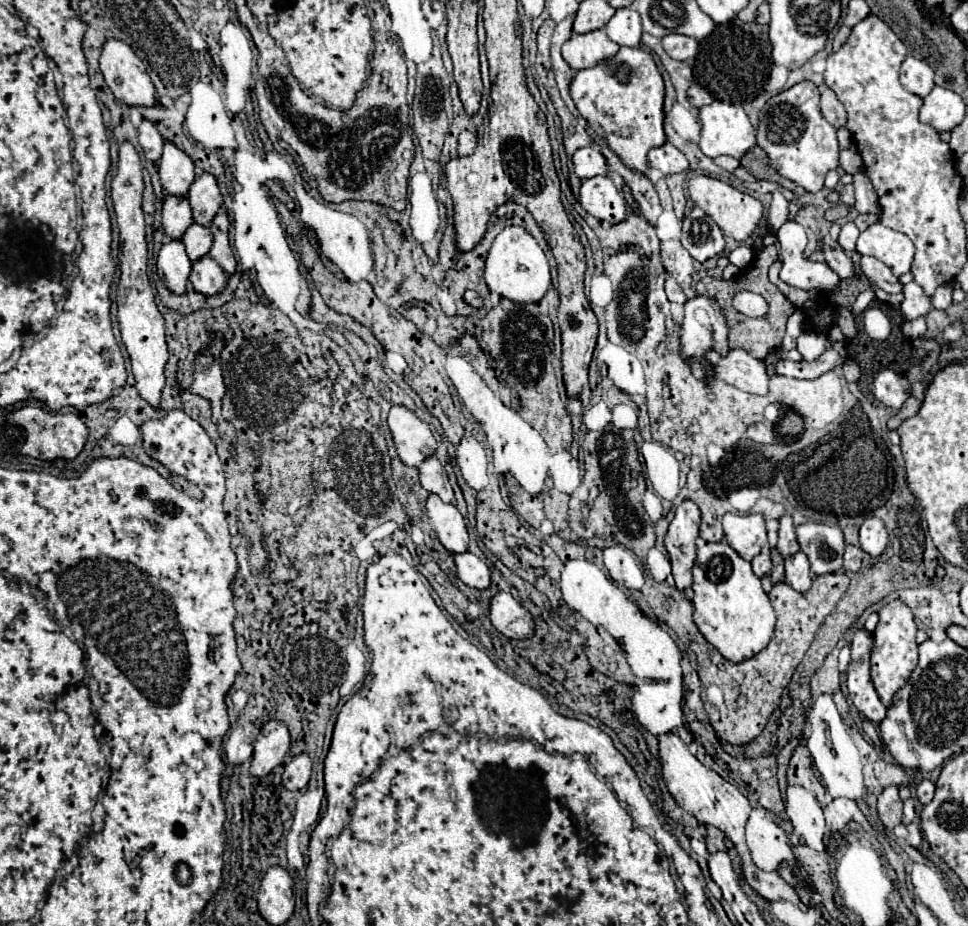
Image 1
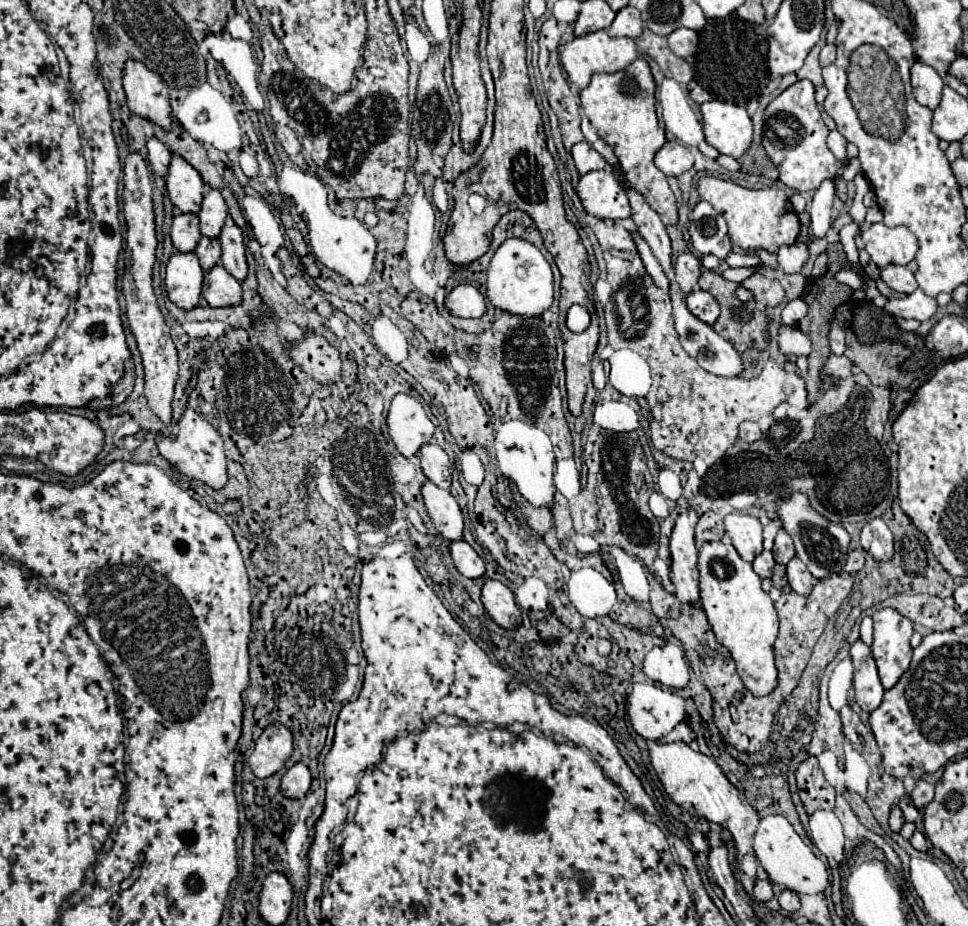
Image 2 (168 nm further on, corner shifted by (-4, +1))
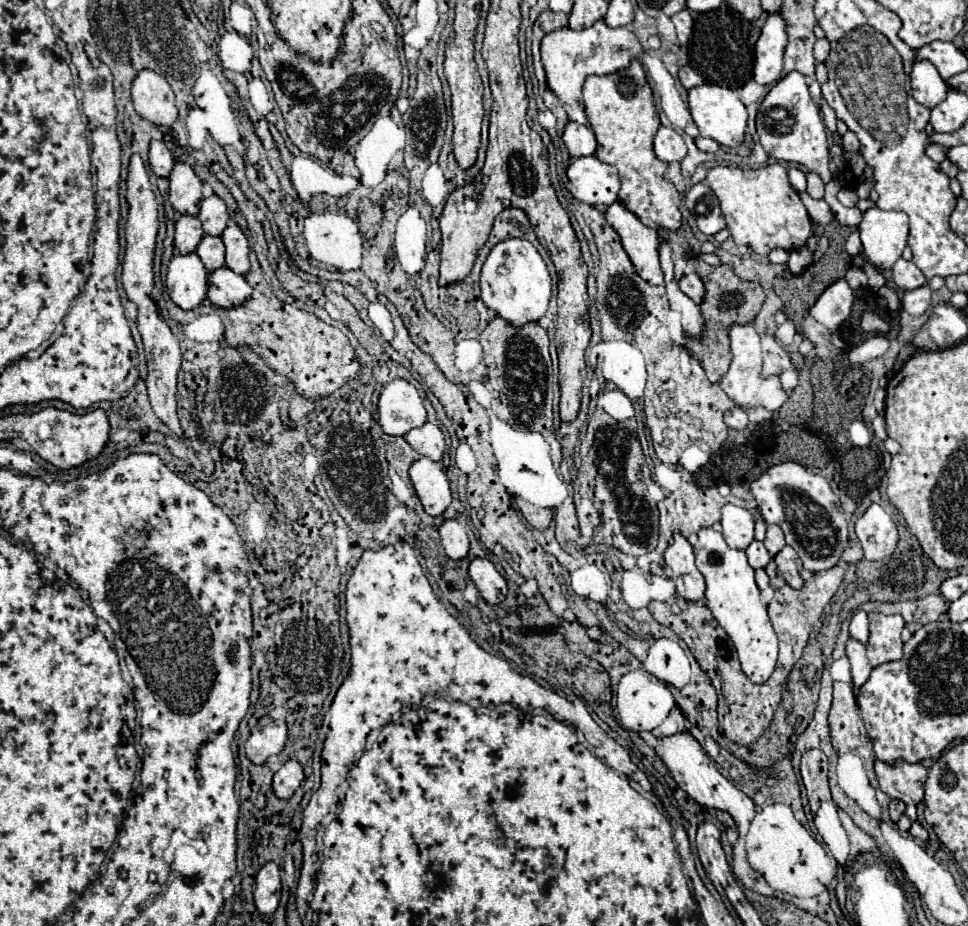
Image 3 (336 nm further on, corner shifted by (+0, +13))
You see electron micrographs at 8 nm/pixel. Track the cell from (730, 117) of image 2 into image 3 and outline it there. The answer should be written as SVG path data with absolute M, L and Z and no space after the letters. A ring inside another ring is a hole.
M702 84L702 86L690 88L688 90L688 110L690 110L692 120L696 122L696 126L700 130L700 136L712 138L718 144L728 146L728 148L740 146L744 142L748 112L734 90L722 88L718 84Z

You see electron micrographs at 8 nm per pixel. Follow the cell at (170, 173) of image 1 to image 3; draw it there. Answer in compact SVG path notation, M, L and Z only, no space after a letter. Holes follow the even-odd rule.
M176 162L170 176L170 202L178 214L196 216L200 208L202 180L194 174L192 166L186 162Z

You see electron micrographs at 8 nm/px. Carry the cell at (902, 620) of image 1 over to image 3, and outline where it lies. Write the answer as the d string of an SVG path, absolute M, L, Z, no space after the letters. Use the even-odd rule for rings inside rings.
M868 614L870 618L870 640L866 644L866 652L872 666L880 666L884 662L894 662L902 658L902 638L900 632L904 628L902 616L886 616L886 614Z

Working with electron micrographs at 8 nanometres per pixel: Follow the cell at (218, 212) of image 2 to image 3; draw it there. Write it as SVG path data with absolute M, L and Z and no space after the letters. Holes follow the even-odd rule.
M212 194L210 198L202 200L198 218L200 218L206 234L210 234L210 236L222 236L222 232L224 232L230 216L228 216L226 204L216 194Z

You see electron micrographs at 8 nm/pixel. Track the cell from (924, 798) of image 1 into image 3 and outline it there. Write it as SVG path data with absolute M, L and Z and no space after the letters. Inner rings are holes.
M876 760L874 770L880 782L880 790L890 798L898 798L904 804L918 804L924 798L924 782L928 770L922 764L898 760L890 766Z

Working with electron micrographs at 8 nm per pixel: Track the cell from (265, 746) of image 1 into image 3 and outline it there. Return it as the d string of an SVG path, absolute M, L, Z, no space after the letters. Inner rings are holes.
M264 716L252 728L250 738L246 740L246 756L254 764L264 764L268 756L280 754L286 742L286 722L272 720Z

